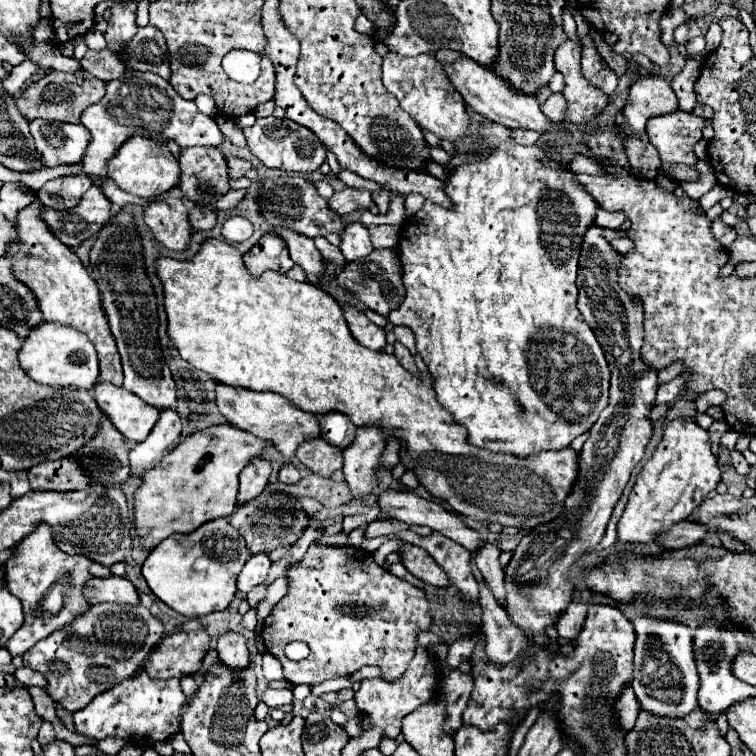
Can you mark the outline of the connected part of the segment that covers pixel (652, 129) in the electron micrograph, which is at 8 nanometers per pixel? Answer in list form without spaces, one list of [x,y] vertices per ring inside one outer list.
[[[673,111],[649,121],[649,141],[659,151],[663,167],[667,165],[695,165],[697,157],[693,153],[695,143],[701,139],[701,129],[705,119],[695,113]]]

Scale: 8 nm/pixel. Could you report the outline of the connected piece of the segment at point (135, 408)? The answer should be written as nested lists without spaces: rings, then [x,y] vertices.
[[[95,383],[93,395],[113,427],[133,443],[143,441],[159,419],[159,411],[155,407],[141,403],[137,395],[113,383]]]

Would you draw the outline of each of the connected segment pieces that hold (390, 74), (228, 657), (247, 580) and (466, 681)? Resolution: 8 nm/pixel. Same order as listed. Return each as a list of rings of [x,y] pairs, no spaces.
[[[387,53],[383,57],[383,85],[393,93],[401,107],[427,131],[435,133],[439,139],[461,141],[469,135],[469,113],[465,101],[457,89],[453,89],[445,69],[431,53],[421,53],[417,57],[403,57],[399,53]]]
[[[227,631],[217,639],[217,653],[219,653],[219,659],[227,667],[233,667],[235,671],[249,665],[247,639],[239,631]]]
[[[257,553],[257,555],[251,555],[249,561],[245,563],[245,567],[241,569],[239,573],[239,579],[237,579],[237,589],[243,591],[243,593],[249,593],[255,585],[263,583],[269,569],[271,569],[271,559],[267,553]]]
[[[453,671],[445,679],[445,693],[447,693],[447,721],[445,721],[445,731],[451,735],[457,733],[457,727],[463,723],[463,711],[469,703],[473,691],[473,673],[465,675],[463,671]]]

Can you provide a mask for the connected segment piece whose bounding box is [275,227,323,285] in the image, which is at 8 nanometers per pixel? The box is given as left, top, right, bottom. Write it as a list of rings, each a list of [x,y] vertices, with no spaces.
[[[275,227],[275,233],[287,243],[291,259],[297,265],[301,265],[303,271],[307,271],[307,281],[315,285],[317,277],[323,271],[323,259],[319,257],[319,251],[317,251],[313,239],[301,235],[301,233],[295,233],[287,227]]]

